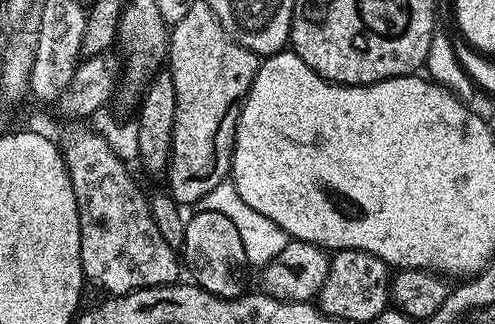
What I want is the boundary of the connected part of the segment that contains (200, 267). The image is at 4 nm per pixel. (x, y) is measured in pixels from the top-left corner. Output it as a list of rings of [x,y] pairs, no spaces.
[[[197,210],[195,214],[185,224],[184,246],[180,249],[187,276],[195,285],[214,296],[224,299],[239,298],[249,288],[247,285],[250,264],[245,257],[242,237],[239,236],[234,221],[213,210]]]

